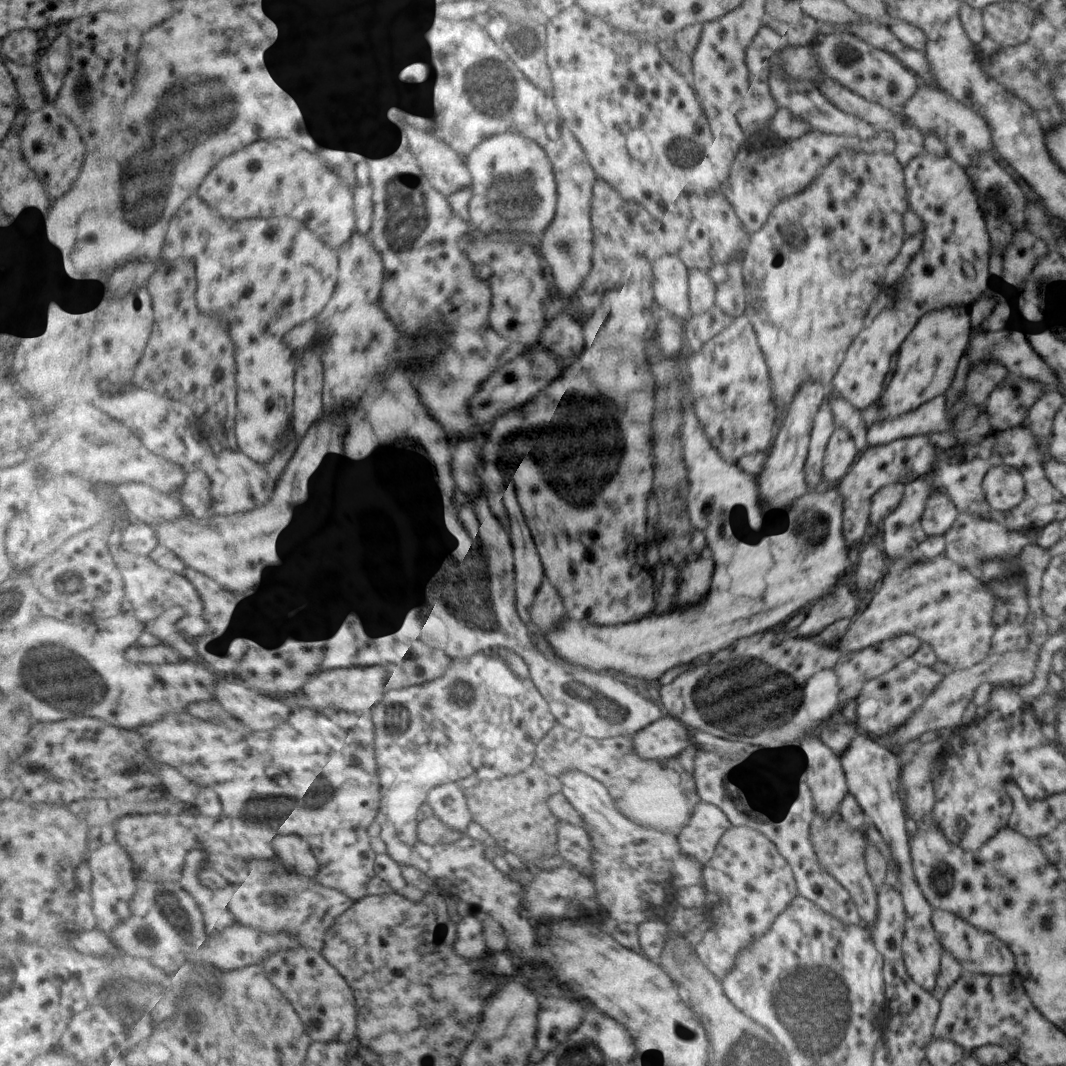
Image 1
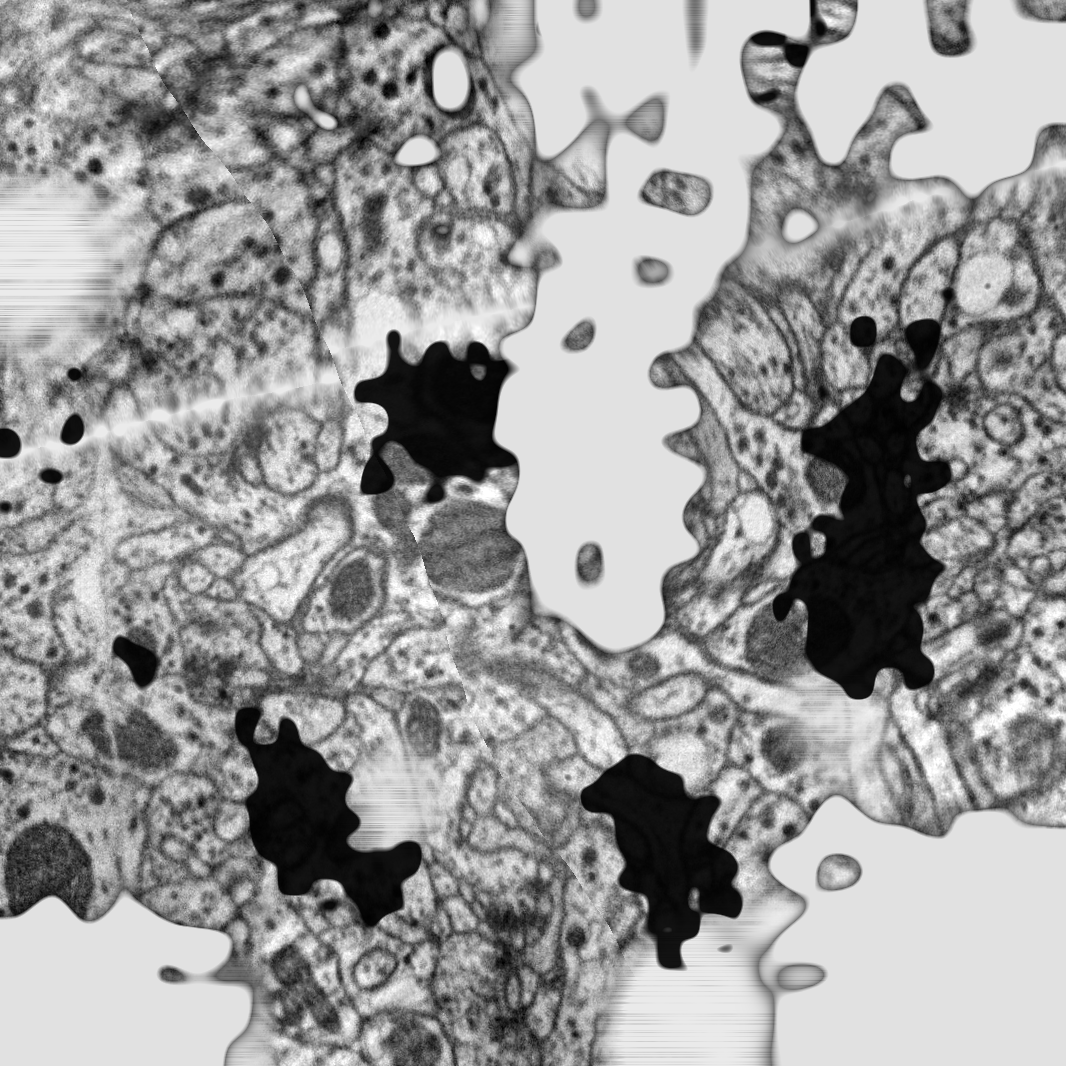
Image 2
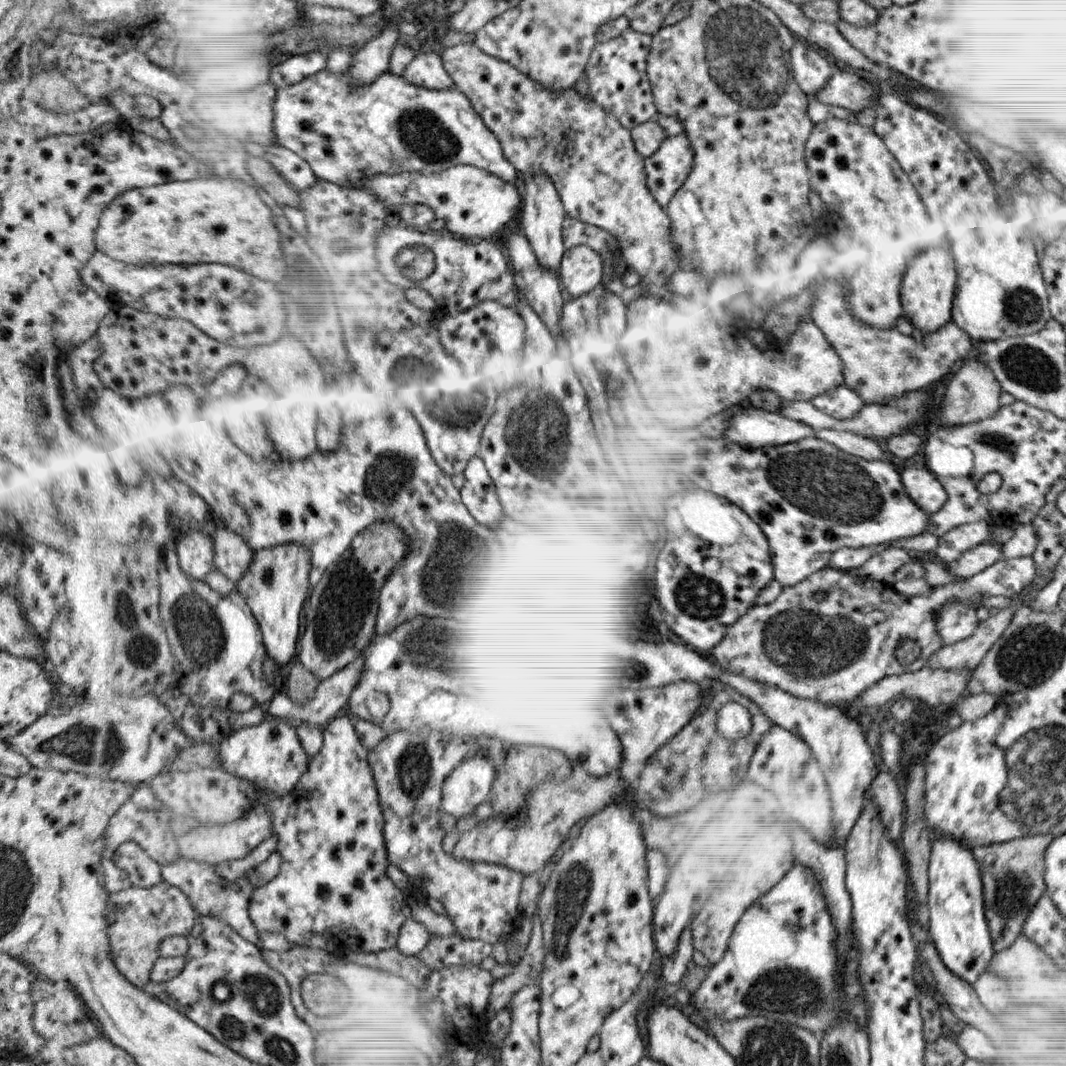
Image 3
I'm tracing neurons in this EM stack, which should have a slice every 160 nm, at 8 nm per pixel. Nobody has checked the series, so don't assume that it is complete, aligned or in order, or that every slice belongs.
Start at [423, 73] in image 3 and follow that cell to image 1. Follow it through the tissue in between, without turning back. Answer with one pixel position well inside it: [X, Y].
[526, 44]

